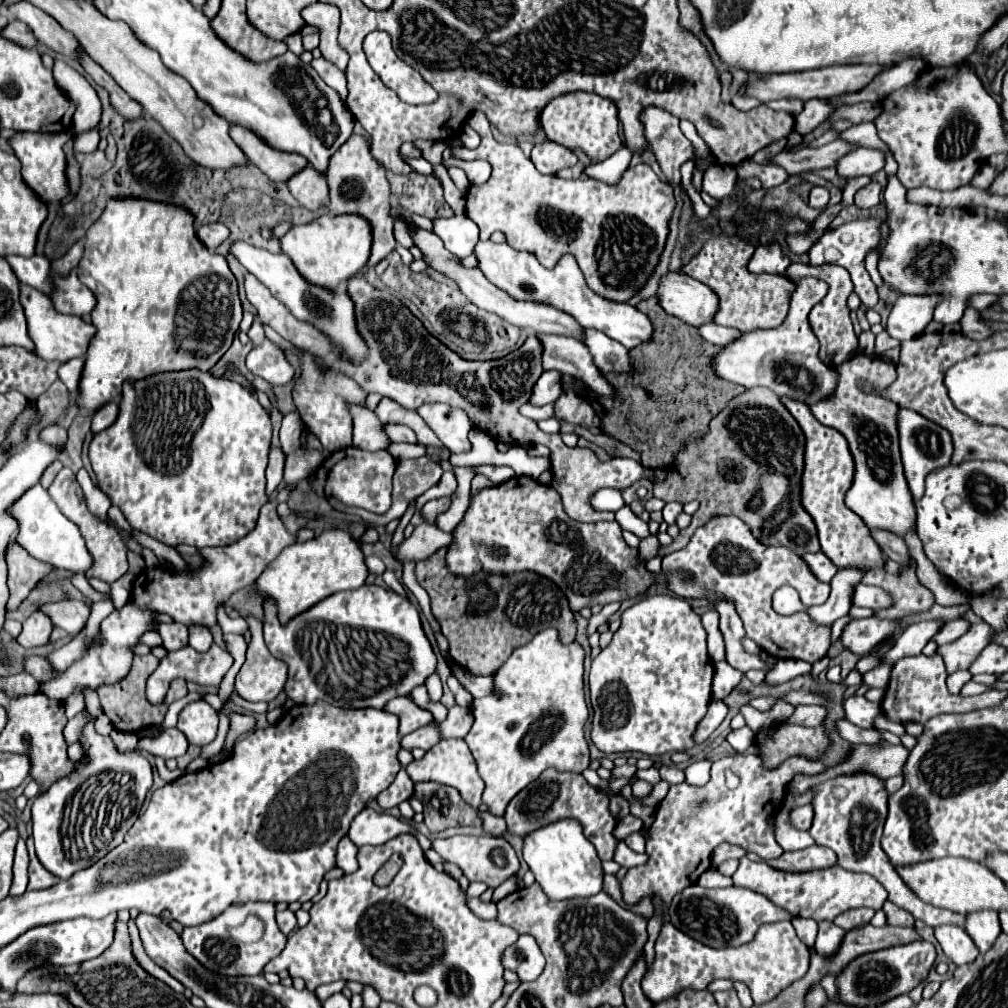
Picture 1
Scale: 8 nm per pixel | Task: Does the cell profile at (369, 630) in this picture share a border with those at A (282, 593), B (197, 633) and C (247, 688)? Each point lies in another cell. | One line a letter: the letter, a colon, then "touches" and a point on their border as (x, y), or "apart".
A: touches (310, 607)
B: apart
C: touches (275, 656)

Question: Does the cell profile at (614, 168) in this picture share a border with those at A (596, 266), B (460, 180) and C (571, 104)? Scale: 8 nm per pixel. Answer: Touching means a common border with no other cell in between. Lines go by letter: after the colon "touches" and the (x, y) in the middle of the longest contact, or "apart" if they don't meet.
A: touches (616, 181)
B: apart
C: touches (608, 157)

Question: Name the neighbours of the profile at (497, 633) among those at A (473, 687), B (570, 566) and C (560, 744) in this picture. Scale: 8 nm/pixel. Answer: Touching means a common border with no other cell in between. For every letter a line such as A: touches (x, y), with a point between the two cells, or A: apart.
A: touches (470, 671)
B: touches (511, 573)
C: touches (529, 641)

